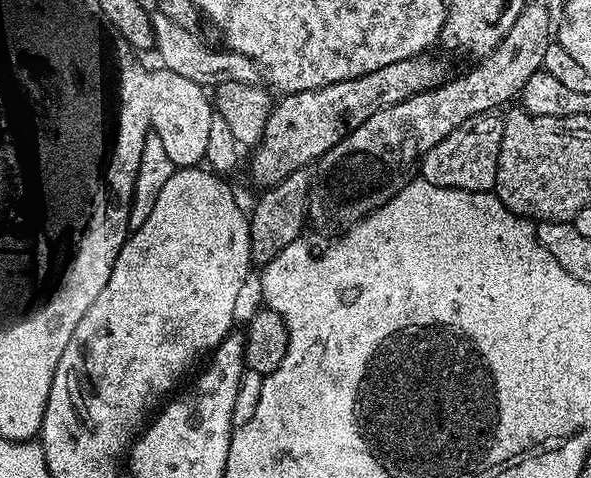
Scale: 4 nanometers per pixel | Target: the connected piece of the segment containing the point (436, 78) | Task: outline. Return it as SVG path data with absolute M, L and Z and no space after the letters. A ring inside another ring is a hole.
M431 55L401 58L401 62L389 62L389 66L381 66L381 70L373 70L361 78L349 78L345 82L333 82L333 86L293 92L276 99L264 124L263 139L250 153L251 176L260 184L260 189L271 188L298 168L314 165L320 156L337 146L341 138L357 130L365 118L373 118L377 110L405 102L405 98L413 98L413 94L438 88L449 73L446 62Z

